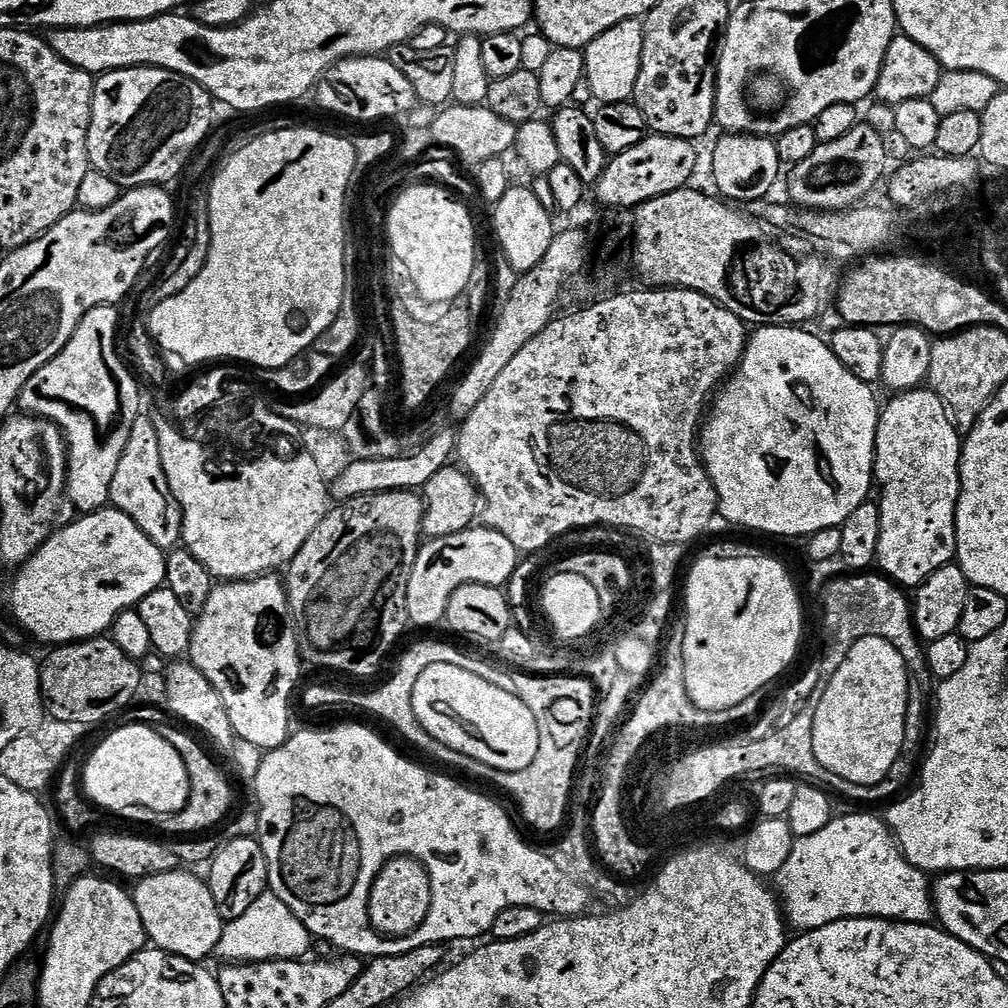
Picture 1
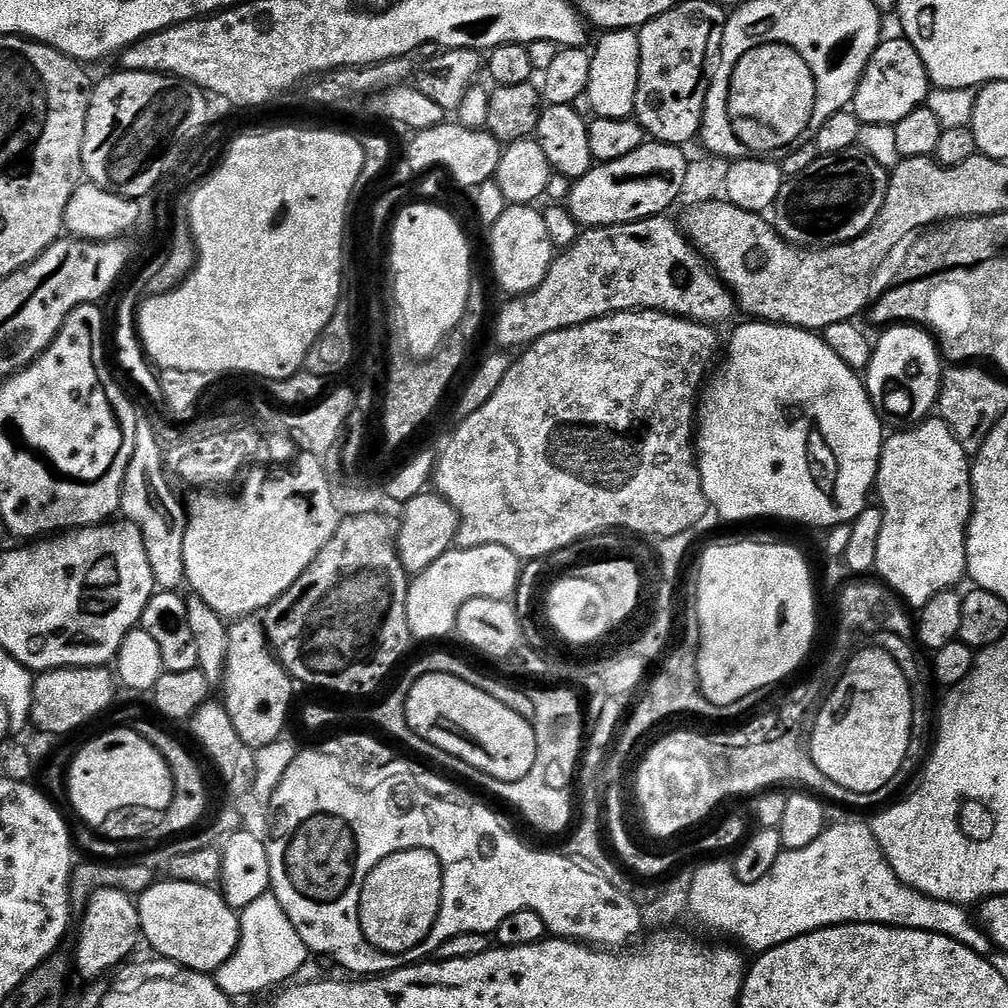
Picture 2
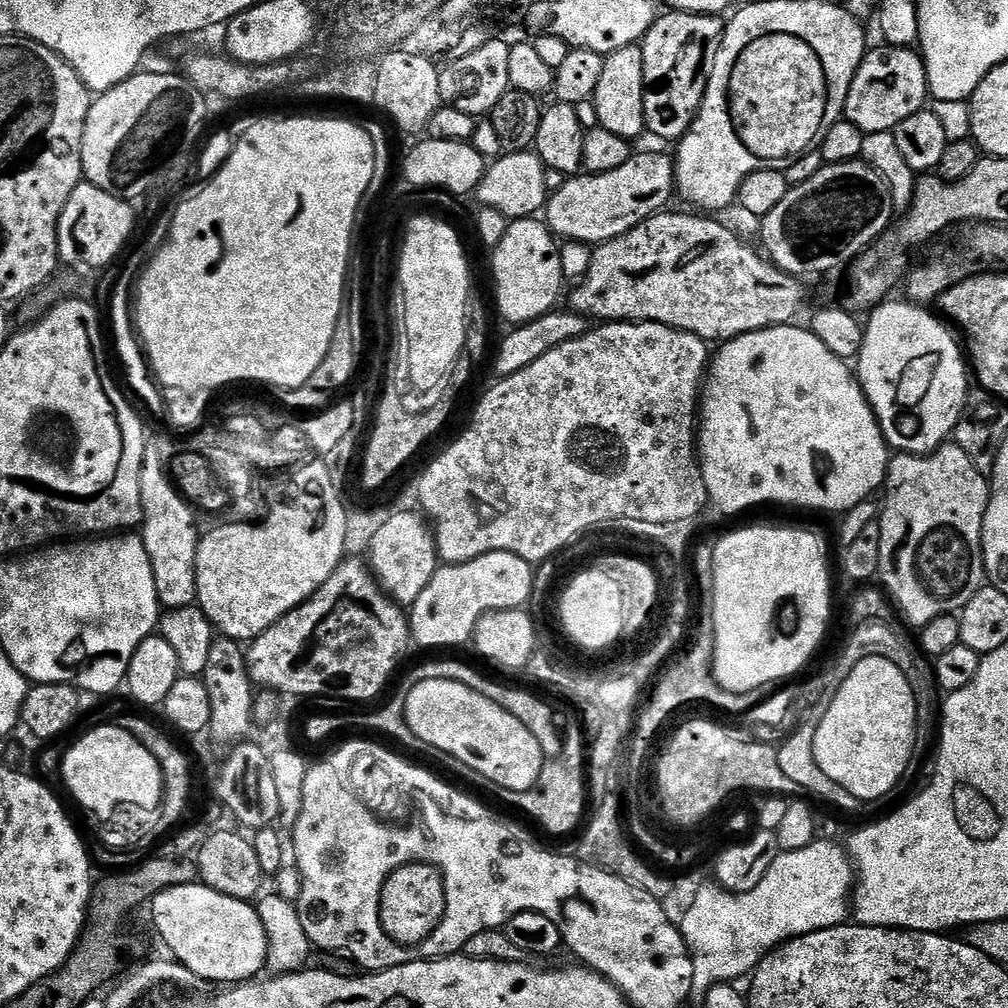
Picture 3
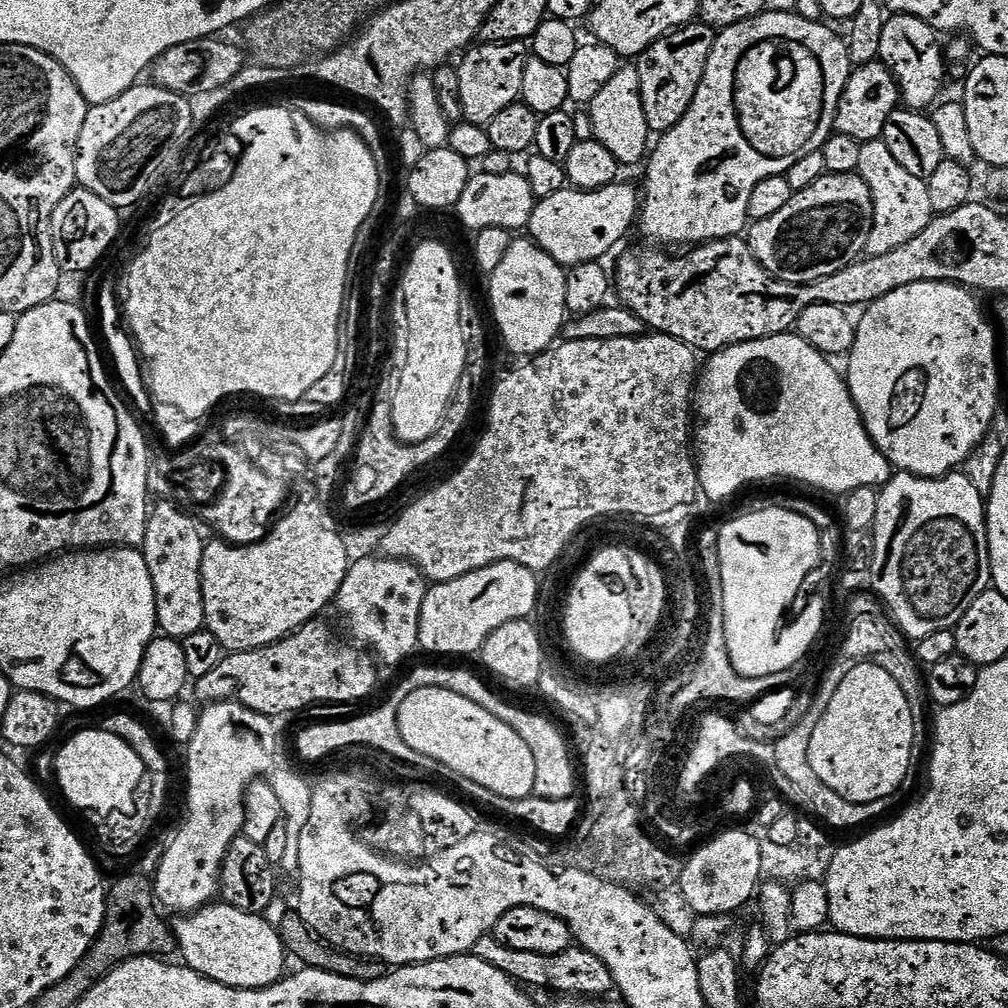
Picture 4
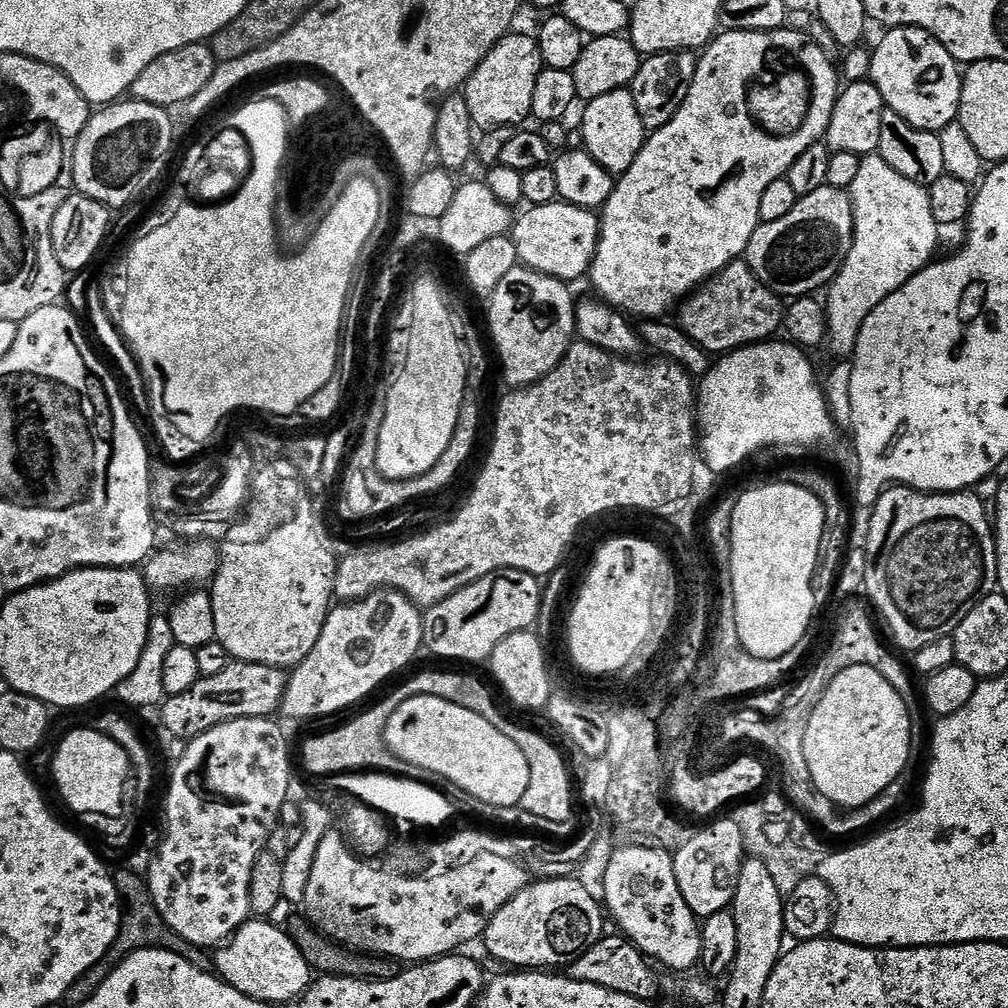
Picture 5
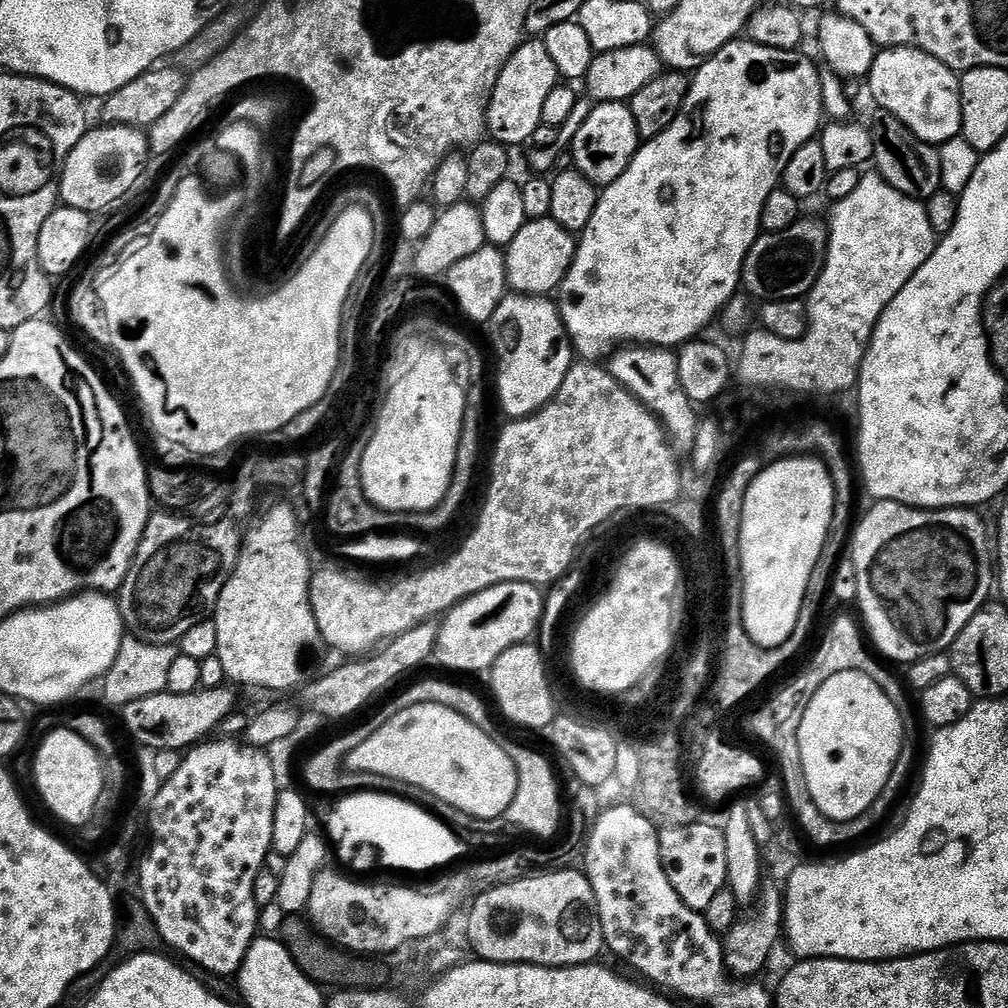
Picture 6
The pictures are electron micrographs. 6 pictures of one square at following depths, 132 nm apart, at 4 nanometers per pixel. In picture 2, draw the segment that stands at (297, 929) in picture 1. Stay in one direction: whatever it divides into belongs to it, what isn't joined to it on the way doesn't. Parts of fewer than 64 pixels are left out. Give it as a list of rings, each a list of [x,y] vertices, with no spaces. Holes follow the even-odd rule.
[[[274,895],[250,902],[239,913],[240,941],[234,954],[215,973],[216,985],[230,998],[252,996],[268,988],[268,972],[300,972],[310,959],[308,947]]]

